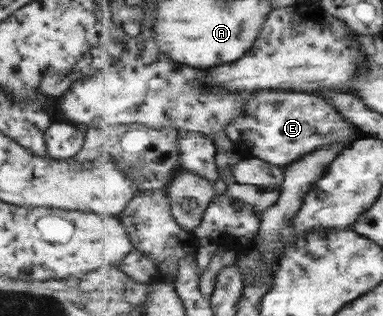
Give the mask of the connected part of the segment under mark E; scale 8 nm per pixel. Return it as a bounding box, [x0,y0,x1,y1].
[226,91,360,168]

